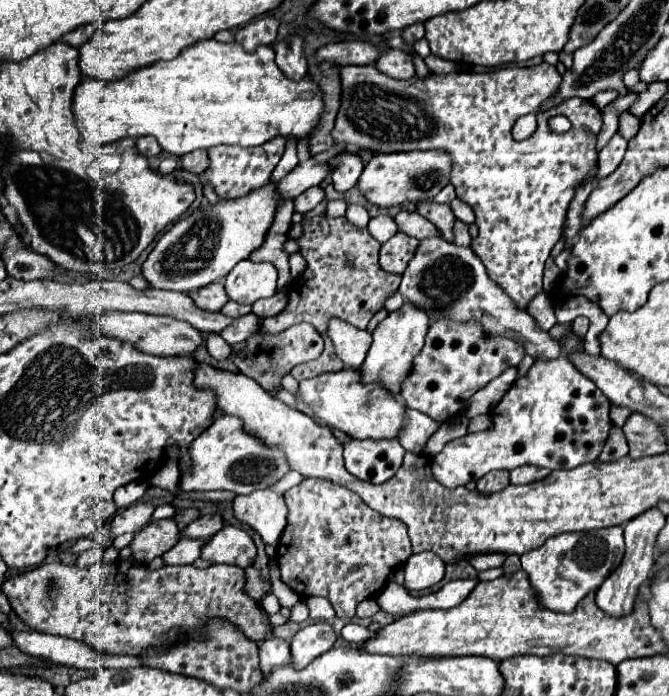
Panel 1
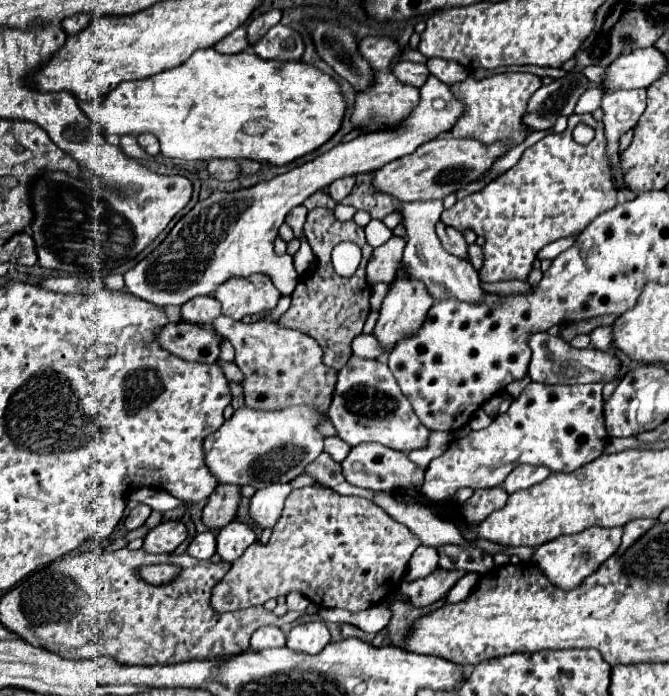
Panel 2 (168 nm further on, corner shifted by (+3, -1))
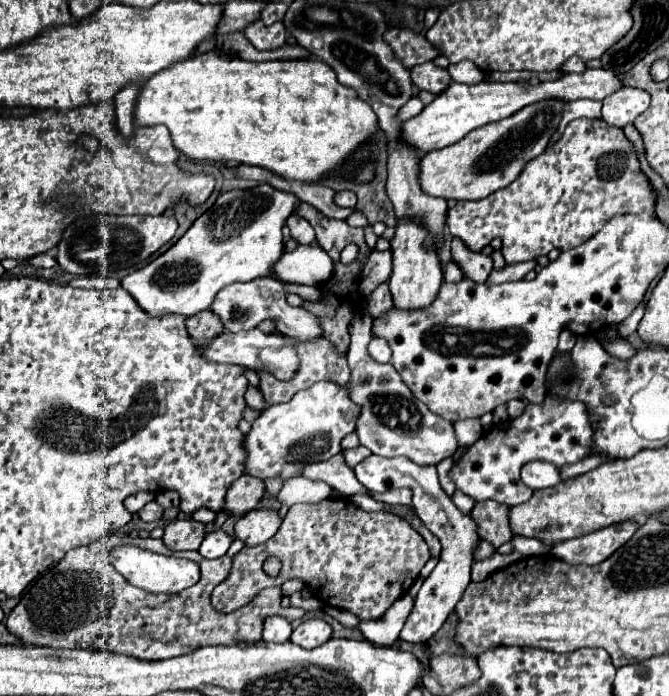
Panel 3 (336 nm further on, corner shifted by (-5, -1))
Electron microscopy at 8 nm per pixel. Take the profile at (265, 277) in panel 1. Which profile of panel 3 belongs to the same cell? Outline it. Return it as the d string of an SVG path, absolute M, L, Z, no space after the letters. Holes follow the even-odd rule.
M272 276L256 278L246 284L230 284L230 286L222 288L222 292L218 292L218 296L214 298L214 304L210 306L210 310L214 314L218 314L220 322L224 324L224 330L228 330L228 332L250 330L250 328L256 328L262 320L274 320L278 332L282 332L298 342L322 338L322 328L318 324L318 318L312 312L306 312L306 308L302 308L302 306L298 306L298 308L288 306L284 286Z

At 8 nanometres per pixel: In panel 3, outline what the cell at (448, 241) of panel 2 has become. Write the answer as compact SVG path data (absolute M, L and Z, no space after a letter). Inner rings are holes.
M458 238L452 240L452 260L462 268L462 274L474 282L486 282L492 272L492 258L482 256L480 252L470 252Z

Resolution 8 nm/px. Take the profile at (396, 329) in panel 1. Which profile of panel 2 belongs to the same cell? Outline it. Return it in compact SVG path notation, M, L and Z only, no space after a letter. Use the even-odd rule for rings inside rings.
M398 272L396 280L392 282L392 288L390 288L388 296L384 298L380 318L374 326L374 336L380 342L380 348L384 350L384 354L390 354L390 350L394 348L396 342L414 336L422 328L422 324L426 320L426 314L432 308L432 304L434 304L434 300L430 298L430 294L426 292L426 288L420 282L408 280L402 272Z

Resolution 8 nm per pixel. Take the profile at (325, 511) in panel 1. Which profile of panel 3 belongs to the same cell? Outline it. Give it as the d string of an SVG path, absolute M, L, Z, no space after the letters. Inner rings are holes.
M322 500L316 504L294 504L290 506L280 530L260 546L244 546L234 556L234 566L230 576L218 584L212 592L212 604L218 612L234 612L248 604L260 590L270 586L282 586L290 578L300 578L306 588L326 606L350 610L360 620L376 620L380 618L402 594L410 590L414 580L418 578L424 564L430 560L430 550L424 538L402 518L386 512L366 512L358 508L352 500ZM268 556L276 556L282 564L278 576L268 576L262 570L262 564Z

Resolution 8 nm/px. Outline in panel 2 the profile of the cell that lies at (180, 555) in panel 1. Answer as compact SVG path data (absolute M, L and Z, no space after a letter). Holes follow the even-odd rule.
M212 532L196 534L194 540L186 548L186 554L196 560L210 560L214 552L216 552L216 538Z

